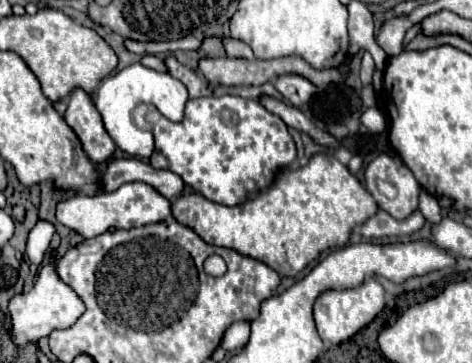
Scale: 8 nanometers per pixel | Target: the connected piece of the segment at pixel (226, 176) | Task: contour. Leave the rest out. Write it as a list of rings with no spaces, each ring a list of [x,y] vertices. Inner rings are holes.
[[[231,94],[187,100],[185,118],[181,122],[159,118],[153,138],[155,150],[149,158],[153,168],[179,174],[195,192],[225,206],[243,204],[267,190],[279,172],[297,160],[297,148],[285,122],[269,114],[257,100]]]

